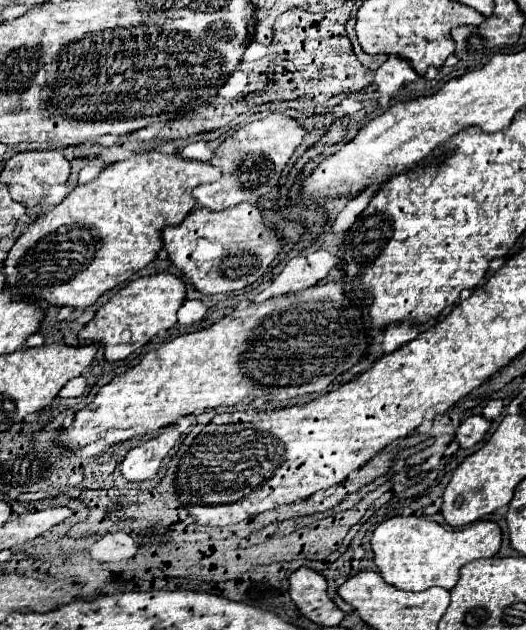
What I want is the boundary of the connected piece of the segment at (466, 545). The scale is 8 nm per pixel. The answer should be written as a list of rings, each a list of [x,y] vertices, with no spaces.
[[[396,515],[376,527],[370,545],[374,551],[374,563],[386,583],[404,591],[424,591],[434,585],[450,591],[458,581],[462,565],[474,559],[494,557],[498,553],[500,527],[494,521],[476,521],[464,529],[446,529],[436,521],[416,515]]]

